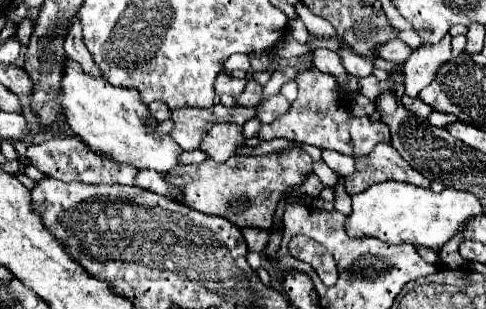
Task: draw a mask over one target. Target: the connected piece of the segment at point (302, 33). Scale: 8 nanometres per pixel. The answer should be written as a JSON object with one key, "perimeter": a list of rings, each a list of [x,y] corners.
{"perimeter":[[[299,16],[290,19],[288,22],[289,34],[298,42],[306,44],[309,39],[309,33]]]}

